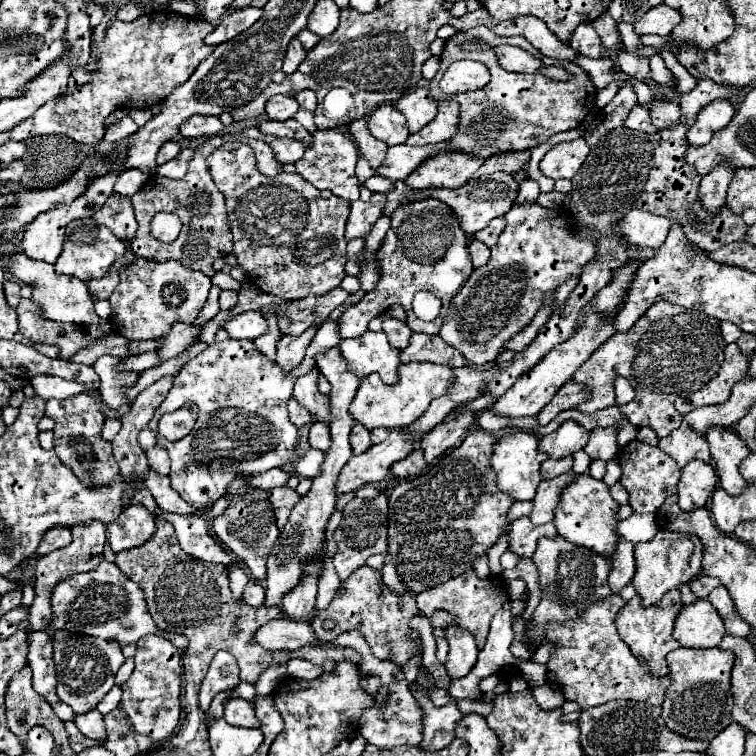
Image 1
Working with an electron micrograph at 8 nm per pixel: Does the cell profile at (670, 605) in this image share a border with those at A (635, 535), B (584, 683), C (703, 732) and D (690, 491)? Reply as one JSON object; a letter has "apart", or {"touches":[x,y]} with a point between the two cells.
{"A":"apart","B":{"touches":[629,648]},"C":{"touches":[666,661]},"D":"apart"}

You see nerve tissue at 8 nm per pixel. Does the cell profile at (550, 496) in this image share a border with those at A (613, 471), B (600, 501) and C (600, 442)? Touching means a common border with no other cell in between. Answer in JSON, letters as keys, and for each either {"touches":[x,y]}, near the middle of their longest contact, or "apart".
{"A":"apart","B":{"touches":[559,497]},"C":"apart"}

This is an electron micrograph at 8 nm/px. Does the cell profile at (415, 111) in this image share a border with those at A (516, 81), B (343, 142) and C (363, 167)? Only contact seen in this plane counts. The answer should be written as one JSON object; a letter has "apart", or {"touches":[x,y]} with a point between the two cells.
{"A":{"touches":[432,95]},"B":"apart","C":"apart"}

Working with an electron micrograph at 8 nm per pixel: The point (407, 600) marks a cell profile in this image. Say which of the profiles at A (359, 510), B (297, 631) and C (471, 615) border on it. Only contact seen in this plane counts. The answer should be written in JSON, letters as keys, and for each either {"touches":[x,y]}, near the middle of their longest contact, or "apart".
{"A":{"touches":[351,572]},"B":{"touches":[314,634]},"C":{"touches":[416,603]}}

